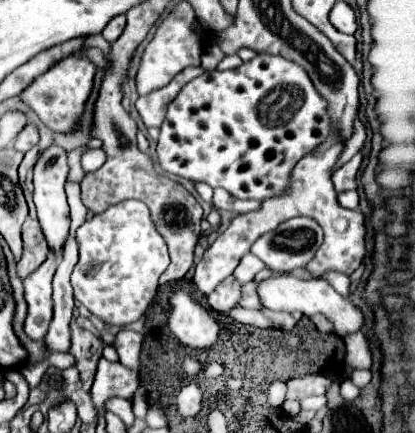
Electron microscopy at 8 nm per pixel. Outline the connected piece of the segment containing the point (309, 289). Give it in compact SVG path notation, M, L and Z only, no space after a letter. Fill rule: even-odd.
M276 275L276 277L270 277L266 281L256 281L256 293L260 297L260 303L262 307L266 309L272 309L272 311L300 311L304 315L316 315L316 313L322 313L332 325L334 325L334 331L336 335L340 337L346 337L354 331L358 331L364 323L364 315L362 311L352 305L352 301L348 297L342 297L340 293L334 291L334 287L324 281L324 279L300 279L300 277L294 277L294 275Z

